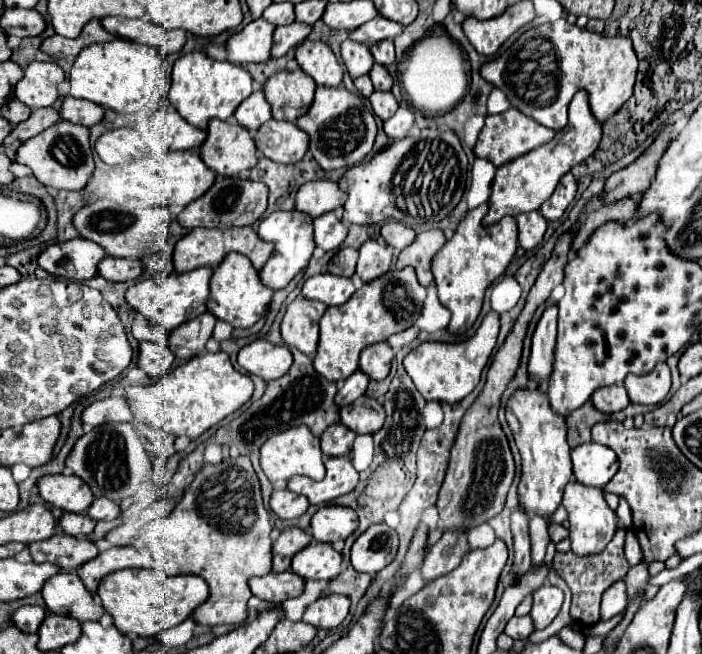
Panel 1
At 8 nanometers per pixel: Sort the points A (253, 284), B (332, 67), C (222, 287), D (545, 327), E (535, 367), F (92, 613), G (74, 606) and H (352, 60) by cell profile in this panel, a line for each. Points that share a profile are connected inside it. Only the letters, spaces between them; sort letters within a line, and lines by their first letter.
A C
B
D E
F G
H

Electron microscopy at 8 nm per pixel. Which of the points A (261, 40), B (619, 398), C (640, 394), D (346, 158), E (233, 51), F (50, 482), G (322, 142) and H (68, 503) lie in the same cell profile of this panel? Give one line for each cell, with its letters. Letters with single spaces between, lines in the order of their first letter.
A E
B
C
D G
F H

